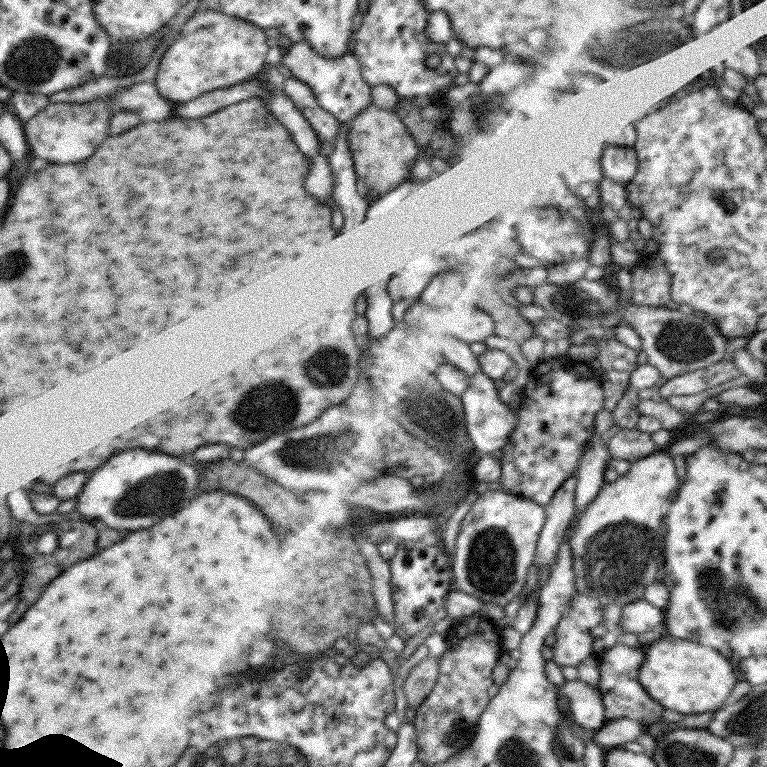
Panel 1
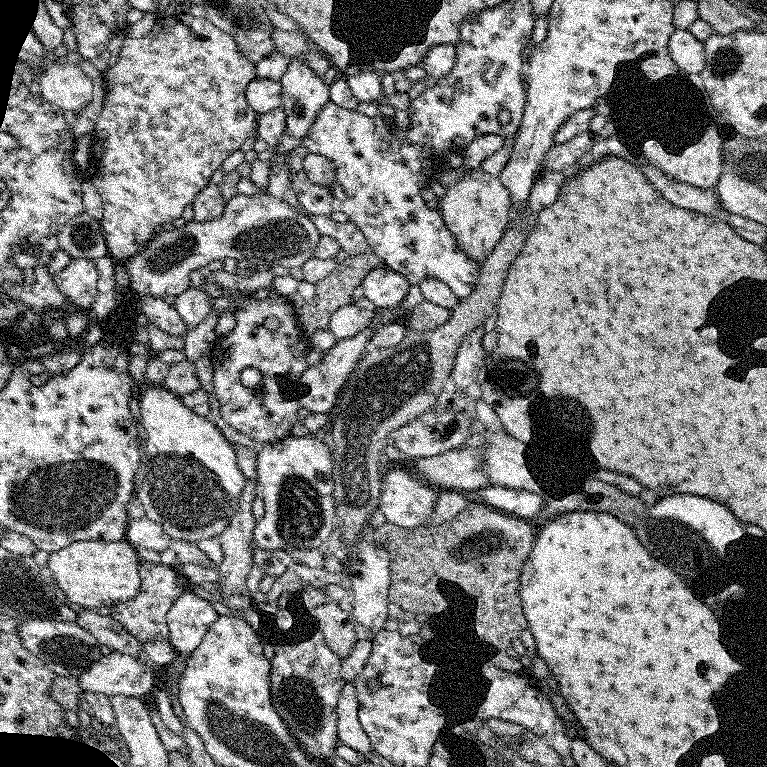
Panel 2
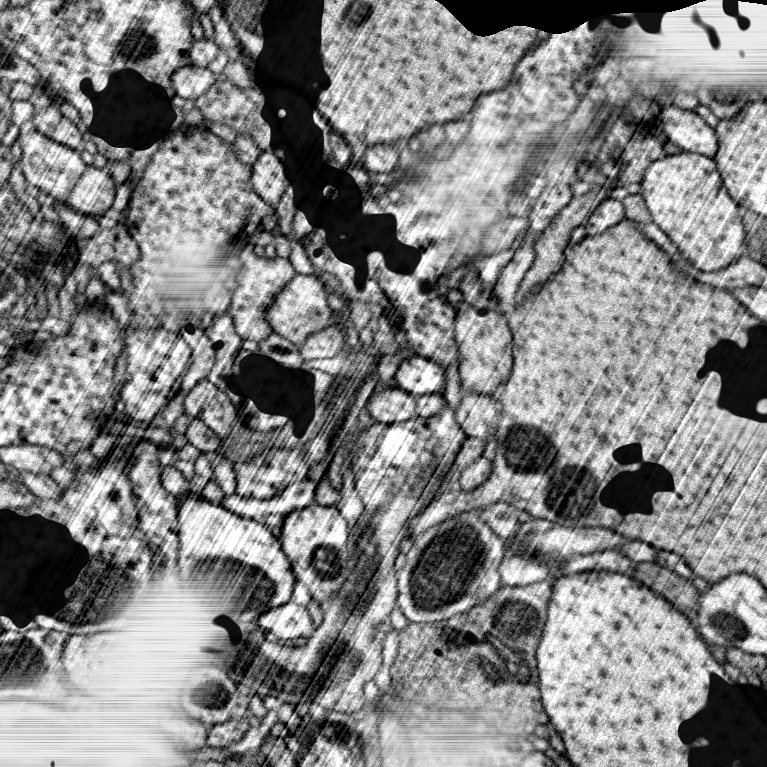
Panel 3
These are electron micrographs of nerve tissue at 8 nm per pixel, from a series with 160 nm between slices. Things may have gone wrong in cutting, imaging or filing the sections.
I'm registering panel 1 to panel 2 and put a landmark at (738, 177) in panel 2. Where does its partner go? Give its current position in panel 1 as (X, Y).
(132, 83)

